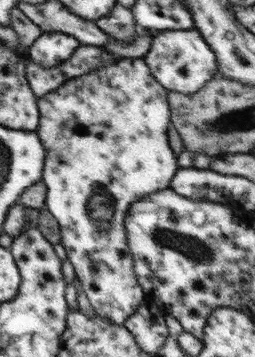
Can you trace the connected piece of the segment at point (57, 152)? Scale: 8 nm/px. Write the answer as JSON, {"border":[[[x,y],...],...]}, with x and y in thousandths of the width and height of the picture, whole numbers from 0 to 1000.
{"border":[[[569,160],[490,162],[424,190],[278,218],[153,272],[149,291],[161,347],[141,373],[180,406],[176,482],[165,485],[184,527],[180,583],[231,625],[235,681],[263,703],[369,874],[486,913],[545,854],[580,843],[573,815],[541,787],[525,723],[490,664],[494,599],[553,555],[663,527],[702,476],[698,440],[667,412],[655,378],[663,347],[678,347],[663,255],[604,216]]]}

